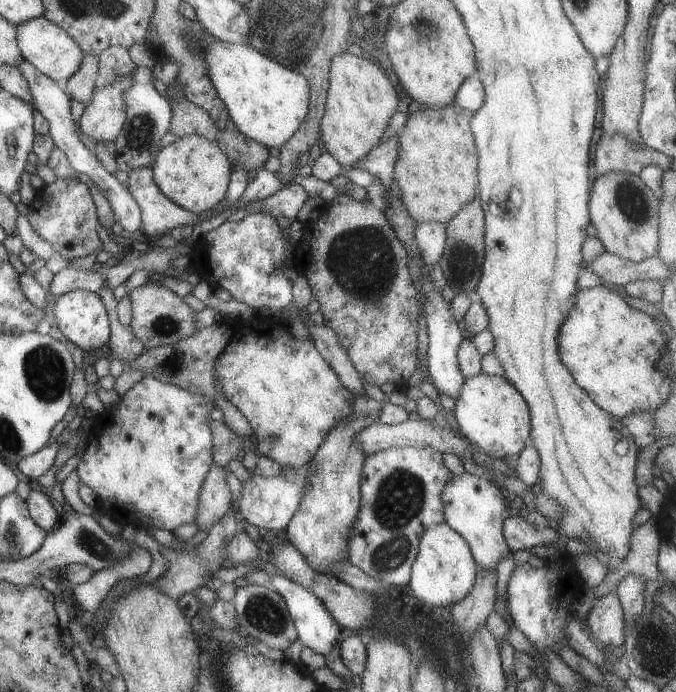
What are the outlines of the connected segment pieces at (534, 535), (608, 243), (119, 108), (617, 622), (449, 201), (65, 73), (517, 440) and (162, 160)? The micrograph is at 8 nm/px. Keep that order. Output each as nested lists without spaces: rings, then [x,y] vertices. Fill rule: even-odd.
[[[519,514],[505,519],[503,533],[512,553],[522,549],[531,549],[538,544],[550,544],[558,541],[559,538],[556,530],[551,527],[542,528],[542,531],[536,530],[526,518]]]
[[[612,171],[598,176],[591,188],[589,211],[590,222],[597,230],[596,236],[602,241],[605,250],[609,253],[632,262],[640,262],[650,257],[656,257],[656,254],[658,254],[658,248],[660,248],[658,197],[639,176],[620,171]]]
[[[134,72],[118,82],[99,82],[79,120],[80,130],[97,142],[112,142],[120,134],[126,120],[124,94],[136,81]]]
[[[614,592],[604,594],[597,600],[585,622],[591,634],[604,645],[620,647],[624,643],[623,608]]]
[[[458,105],[444,106],[444,108],[419,109],[408,114],[406,125],[400,129],[398,136],[398,158],[393,168],[393,179],[401,190],[402,202],[408,208],[410,216],[417,224],[447,222],[460,212],[464,204],[468,204],[478,191],[478,150],[472,136],[471,122],[474,113],[460,108]]]
[[[43,16],[22,22],[15,26],[18,36],[18,48],[22,52],[23,58],[32,63],[42,74],[46,74],[59,83],[63,83],[70,78],[74,72],[80,70],[82,58],[85,54],[80,48],[80,44],[76,44],[72,40],[72,36],[68,32],[64,32],[62,28],[58,28],[56,24],[46,20]]]
[[[480,372],[465,378],[455,403],[454,416],[461,434],[492,458],[509,458],[520,454],[528,446],[531,431],[528,406],[518,389],[503,376]]]
[[[200,135],[178,137],[160,150],[151,169],[158,188],[172,202],[195,215],[214,209],[224,198],[231,179],[227,154],[216,143]]]

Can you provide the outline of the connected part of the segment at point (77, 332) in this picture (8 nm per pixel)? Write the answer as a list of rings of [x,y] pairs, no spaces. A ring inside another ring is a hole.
[[[84,289],[68,291],[55,298],[53,313],[56,325],[68,343],[76,344],[86,353],[89,350],[96,350],[109,342],[111,335],[111,324],[107,308],[104,306],[100,295]]]

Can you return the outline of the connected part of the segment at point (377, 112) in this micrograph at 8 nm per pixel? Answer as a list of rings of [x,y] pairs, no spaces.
[[[342,52],[342,54],[332,58],[329,75],[326,110],[324,110],[324,116],[320,122],[319,136],[327,152],[338,160],[344,169],[347,169],[354,166],[364,154],[368,154],[373,147],[380,143],[380,139],[386,132],[386,127],[390,124],[390,119],[396,114],[398,106],[400,106],[400,94],[382,67],[366,60],[366,58],[348,52]]]

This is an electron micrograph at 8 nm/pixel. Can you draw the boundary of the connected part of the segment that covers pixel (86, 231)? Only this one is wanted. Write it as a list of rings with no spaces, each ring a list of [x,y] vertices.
[[[80,179],[62,180],[46,185],[36,200],[28,204],[26,215],[32,229],[42,240],[48,242],[55,252],[62,258],[82,258],[88,254],[94,254],[102,249],[102,239],[98,235],[98,215],[96,215],[96,204],[90,192],[90,186],[84,184]]]

